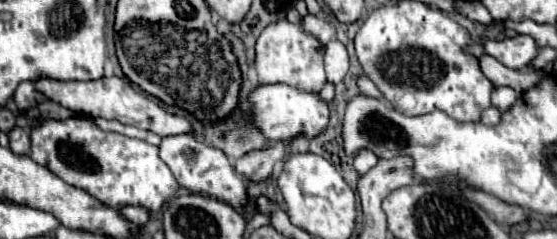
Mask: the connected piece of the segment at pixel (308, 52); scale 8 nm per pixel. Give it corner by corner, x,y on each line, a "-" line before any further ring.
280,20
270,24
256,42
256,72
260,84
288,84
298,90
320,92
326,84
326,72
322,64
324,46
310,34
300,30
300,24
290,24
288,20

